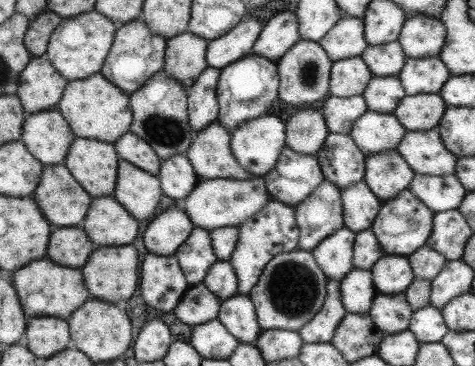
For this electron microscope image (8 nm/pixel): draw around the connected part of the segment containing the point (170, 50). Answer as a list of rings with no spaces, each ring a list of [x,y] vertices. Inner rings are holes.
[[[187,31],[166,38],[162,71],[185,89],[193,86],[208,66],[205,61],[207,42]]]

